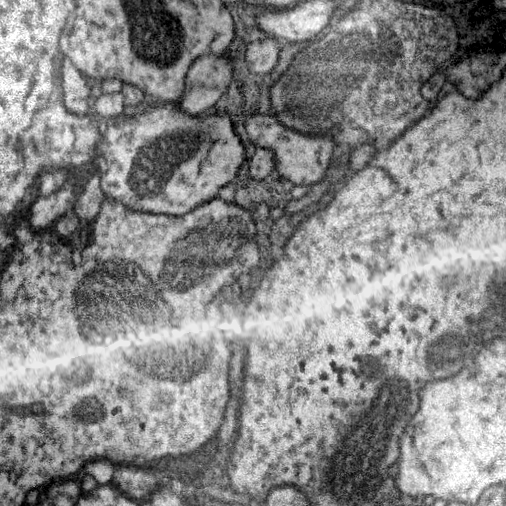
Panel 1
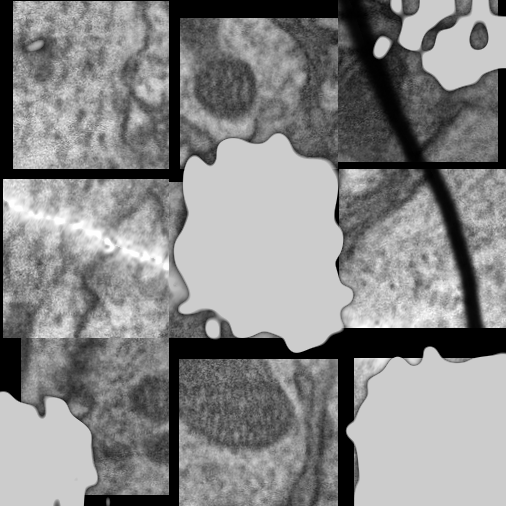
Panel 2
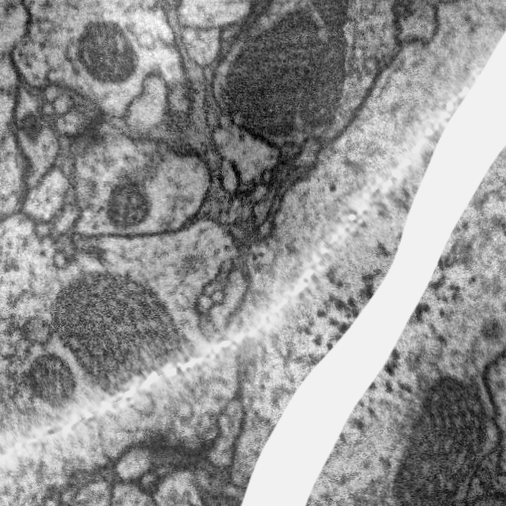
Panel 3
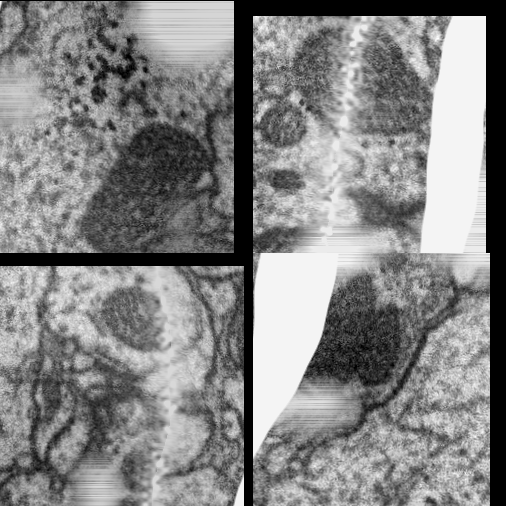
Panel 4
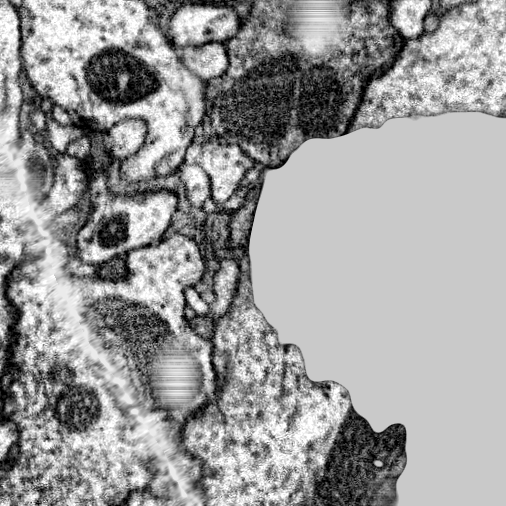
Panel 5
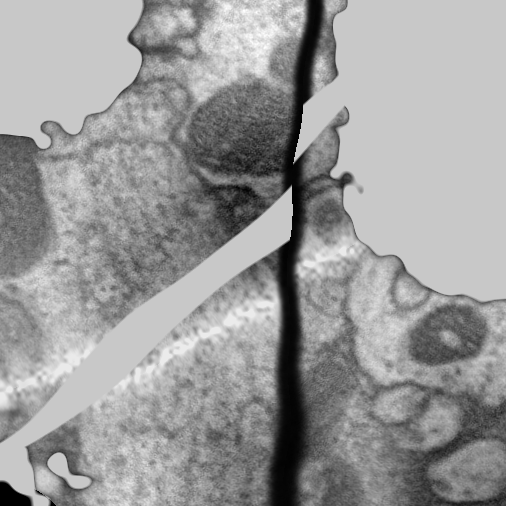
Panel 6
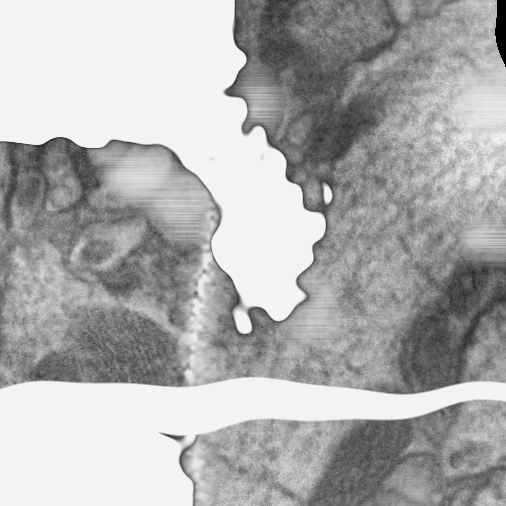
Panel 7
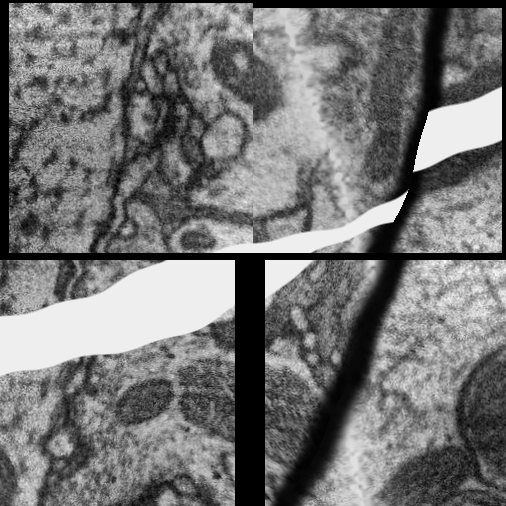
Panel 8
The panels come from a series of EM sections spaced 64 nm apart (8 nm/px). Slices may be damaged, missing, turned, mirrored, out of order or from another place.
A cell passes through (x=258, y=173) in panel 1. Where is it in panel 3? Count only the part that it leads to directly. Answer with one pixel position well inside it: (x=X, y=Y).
(x=229, y=180)

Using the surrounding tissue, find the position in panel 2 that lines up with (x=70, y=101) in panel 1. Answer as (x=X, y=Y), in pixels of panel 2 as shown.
(x=137, y=137)

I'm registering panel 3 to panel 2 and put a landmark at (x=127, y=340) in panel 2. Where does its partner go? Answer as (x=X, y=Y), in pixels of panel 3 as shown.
(x=10, y=327)

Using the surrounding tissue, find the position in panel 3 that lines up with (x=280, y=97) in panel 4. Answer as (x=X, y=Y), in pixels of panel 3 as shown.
(x=43, y=344)

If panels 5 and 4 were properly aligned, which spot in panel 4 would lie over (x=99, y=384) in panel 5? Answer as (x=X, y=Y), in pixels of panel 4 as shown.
(x=307, y=101)

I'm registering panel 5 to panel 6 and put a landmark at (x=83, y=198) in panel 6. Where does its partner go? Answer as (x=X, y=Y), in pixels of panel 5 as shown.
(x=309, y=414)

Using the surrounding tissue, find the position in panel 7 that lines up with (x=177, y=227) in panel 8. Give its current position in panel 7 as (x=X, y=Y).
(x=70, y=250)

